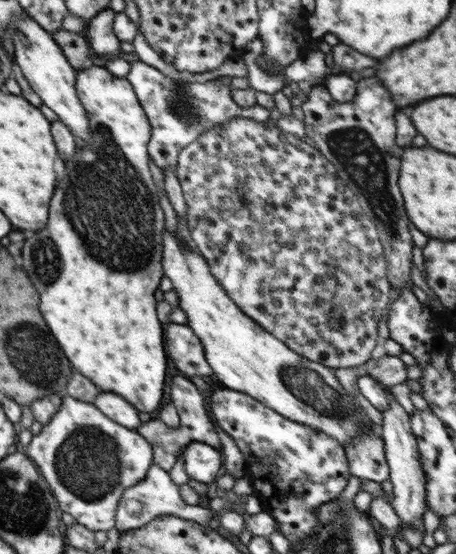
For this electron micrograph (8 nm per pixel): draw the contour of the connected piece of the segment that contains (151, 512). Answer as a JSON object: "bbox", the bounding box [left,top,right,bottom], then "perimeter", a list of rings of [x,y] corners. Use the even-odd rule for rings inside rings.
{"bbox":[115,462,218,532],"perimeter":[[[154,462],[143,480],[137,482],[136,486],[124,490],[120,501],[118,501],[116,514],[115,528],[120,532],[141,528],[160,515],[172,515],[200,525],[208,525],[208,522],[218,515],[211,509],[202,508],[199,504],[186,504],[179,494],[179,487],[170,479],[169,472]]]}

